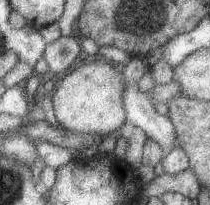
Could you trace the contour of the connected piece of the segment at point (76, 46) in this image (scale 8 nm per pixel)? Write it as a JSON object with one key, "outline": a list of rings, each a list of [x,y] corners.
{"outline":[[[80,35],[61,37],[54,43],[48,43],[45,58],[50,65],[51,76],[69,70],[79,58],[85,57]]]}

